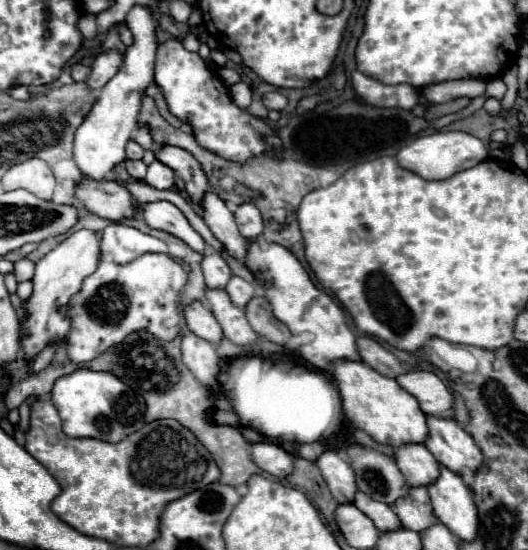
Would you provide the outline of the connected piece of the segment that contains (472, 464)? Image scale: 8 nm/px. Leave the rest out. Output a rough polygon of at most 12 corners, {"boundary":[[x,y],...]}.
{"boundary":[[427,415],[425,447],[449,471],[477,473],[481,449],[455,419]]}

